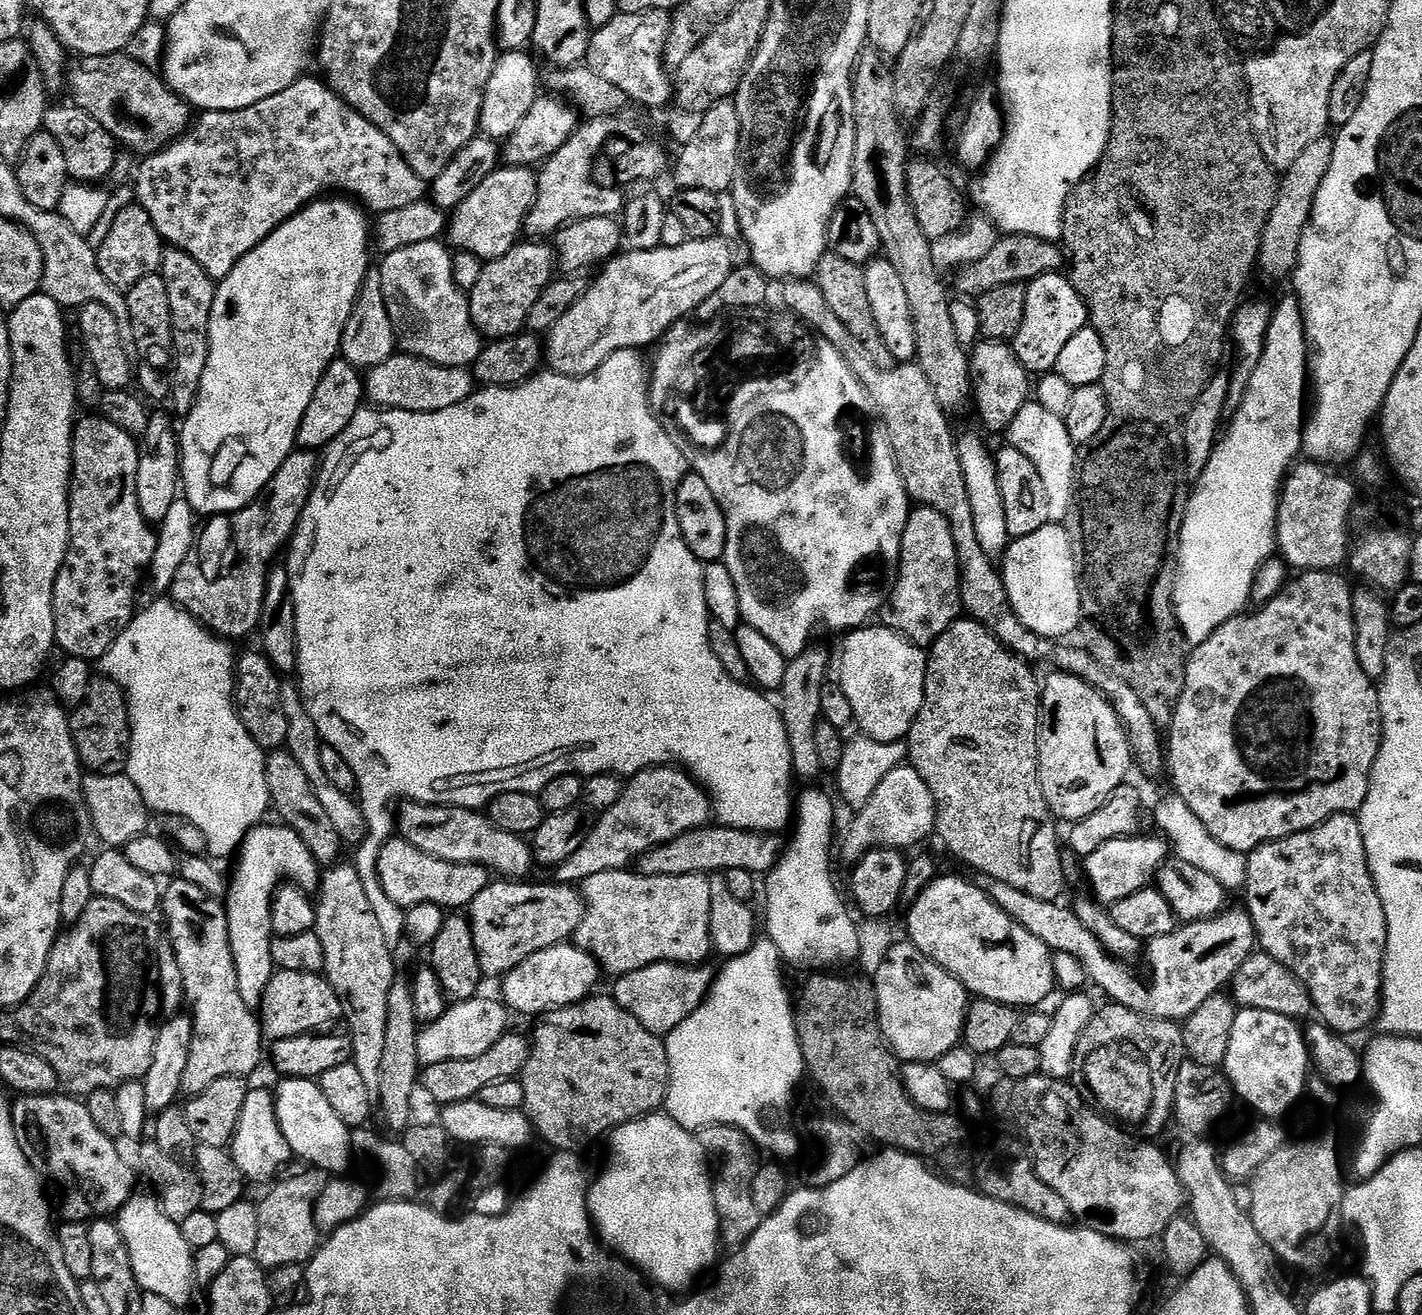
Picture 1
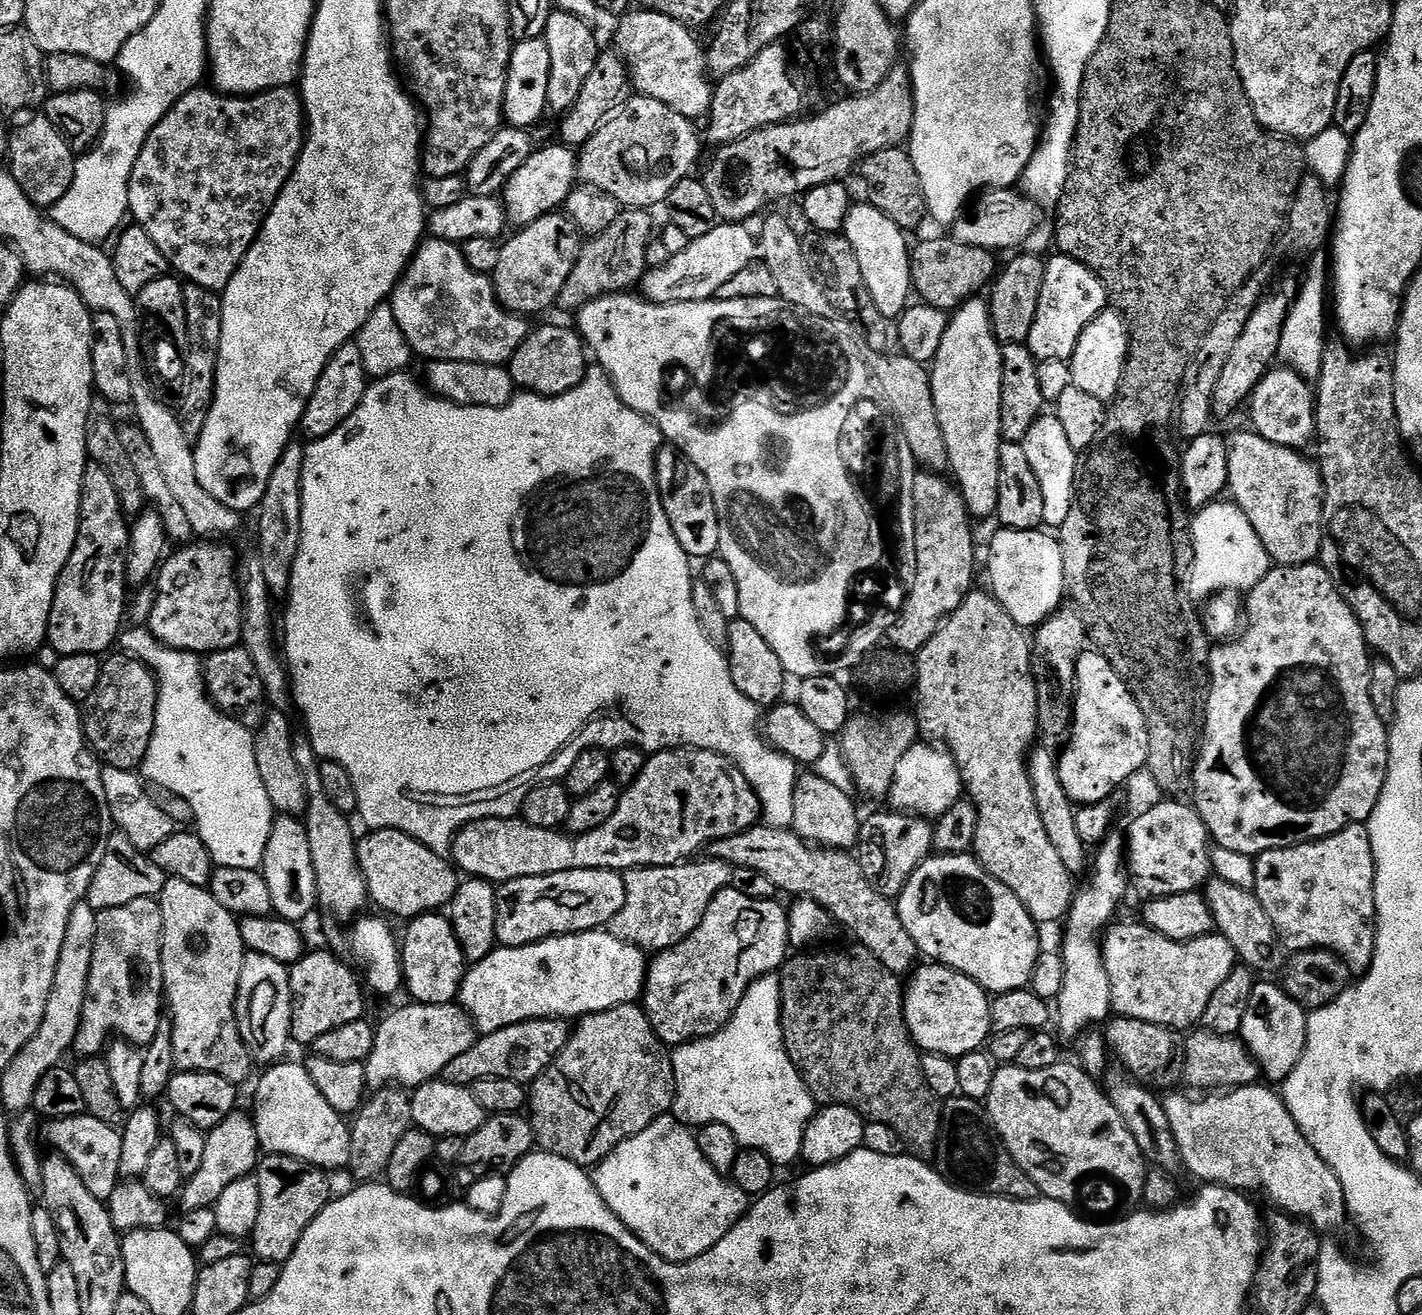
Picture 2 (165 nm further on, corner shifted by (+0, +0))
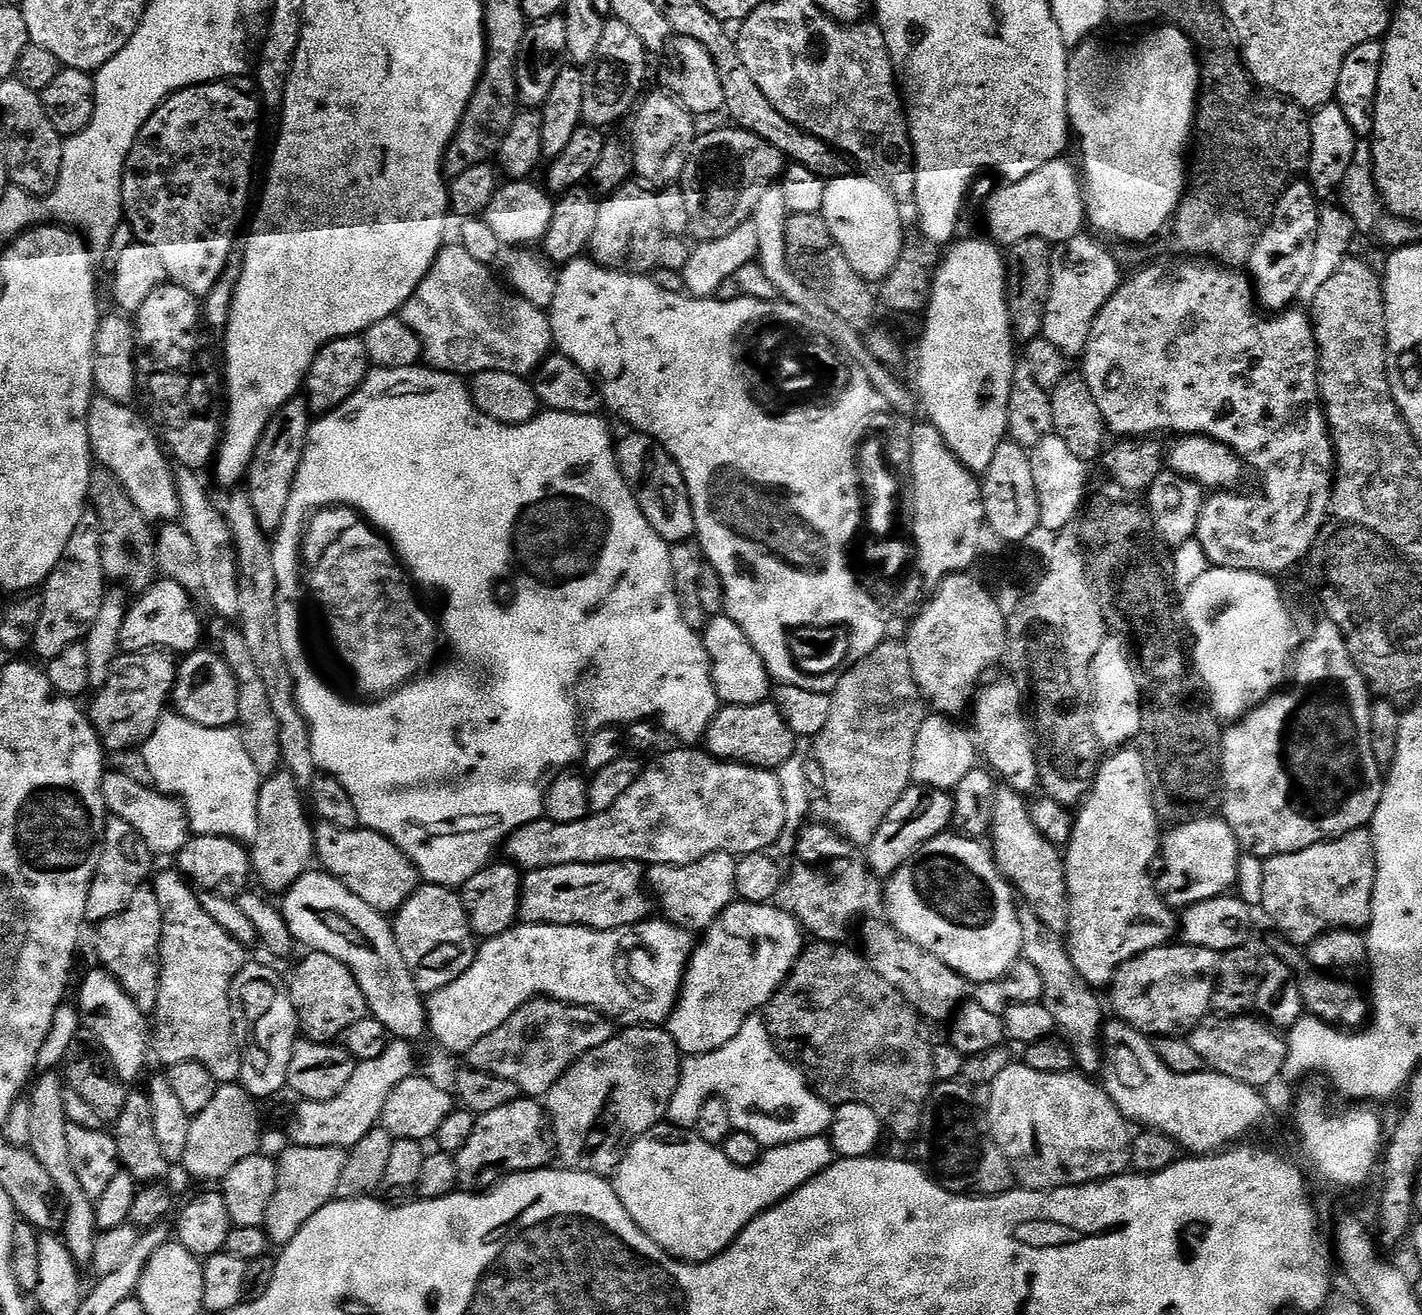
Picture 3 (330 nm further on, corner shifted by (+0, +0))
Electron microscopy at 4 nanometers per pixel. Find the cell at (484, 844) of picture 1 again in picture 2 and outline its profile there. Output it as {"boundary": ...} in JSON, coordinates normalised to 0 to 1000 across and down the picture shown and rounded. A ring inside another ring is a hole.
{"boundary":[[[471,569],[454,577],[451,589],[449,589],[446,595],[437,602],[435,616],[432,616],[423,628],[412,634],[402,636],[390,630],[373,628],[367,622],[331,624],[319,636],[316,651],[327,667],[345,669],[350,674],[361,668],[401,662],[430,660],[432,663],[438,664],[442,660],[468,660],[489,652],[492,645],[497,646],[503,639],[513,637],[526,630],[532,629],[534,623],[534,608],[530,604],[527,595],[525,595],[520,586],[513,583],[509,576],[493,569]]]}

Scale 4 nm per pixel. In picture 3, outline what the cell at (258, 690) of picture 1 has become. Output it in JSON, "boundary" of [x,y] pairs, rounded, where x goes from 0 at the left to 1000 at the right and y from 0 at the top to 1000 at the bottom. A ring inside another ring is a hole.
{"boundary":[[[154,495],[133,496],[126,503],[120,535],[126,544],[143,554],[162,554],[167,548],[167,522]]]}

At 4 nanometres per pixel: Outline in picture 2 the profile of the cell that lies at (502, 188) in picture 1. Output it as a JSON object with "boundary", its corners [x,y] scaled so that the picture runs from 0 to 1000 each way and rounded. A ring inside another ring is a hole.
{"boundary":[[[389,108],[386,113],[375,115],[373,120],[357,136],[357,141],[353,147],[353,154],[357,162],[357,170],[361,174],[369,173],[373,169],[385,164],[387,161],[396,159],[398,151],[406,142],[406,116],[402,112]]]}

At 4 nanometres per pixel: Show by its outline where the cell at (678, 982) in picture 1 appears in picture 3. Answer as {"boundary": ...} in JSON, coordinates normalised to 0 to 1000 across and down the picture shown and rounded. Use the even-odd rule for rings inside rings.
{"boundary":[[[515,686],[492,713],[484,730],[484,736],[481,739],[478,759],[473,772],[468,776],[470,786],[482,804],[493,803],[502,798],[508,798],[508,795],[511,795],[511,792],[513,792],[513,789],[516,789],[516,786],[522,783],[522,780],[528,773],[532,772],[543,761],[543,757],[551,750],[552,744],[557,740],[560,729],[567,720],[567,712],[556,693],[551,691],[551,694],[546,690],[545,687]]]}

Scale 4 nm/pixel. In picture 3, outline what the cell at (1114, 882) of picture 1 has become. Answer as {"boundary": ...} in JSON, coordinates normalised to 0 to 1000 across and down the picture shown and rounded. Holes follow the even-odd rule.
{"boundary":[[[847,622],[822,629],[817,636],[817,654],[818,651],[817,681],[822,690],[832,692],[867,678],[873,646],[860,622]]]}

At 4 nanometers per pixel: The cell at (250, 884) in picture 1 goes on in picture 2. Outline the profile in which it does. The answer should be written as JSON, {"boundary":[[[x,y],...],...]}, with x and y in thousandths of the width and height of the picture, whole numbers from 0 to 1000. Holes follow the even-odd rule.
{"boundary":[[[184,725],[172,726],[166,757],[166,779],[181,810],[191,811],[200,803],[205,791],[205,754],[200,734],[192,733]]]}

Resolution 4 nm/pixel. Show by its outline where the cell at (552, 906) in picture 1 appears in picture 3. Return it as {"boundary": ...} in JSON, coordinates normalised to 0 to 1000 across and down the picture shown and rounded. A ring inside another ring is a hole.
{"boundary":[[[444,654],[375,660],[368,664],[366,671],[365,699],[369,703],[432,707],[456,699],[458,690],[460,687],[454,675],[454,658]]]}

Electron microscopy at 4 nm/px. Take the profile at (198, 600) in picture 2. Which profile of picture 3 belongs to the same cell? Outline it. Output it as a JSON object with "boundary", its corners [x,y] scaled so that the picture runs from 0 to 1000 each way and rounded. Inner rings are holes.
{"boundary":[[[113,440],[92,457],[89,473],[86,473],[84,492],[88,497],[115,494],[122,497],[137,496],[141,492],[143,475],[138,466],[136,451],[131,449],[125,443]]]}

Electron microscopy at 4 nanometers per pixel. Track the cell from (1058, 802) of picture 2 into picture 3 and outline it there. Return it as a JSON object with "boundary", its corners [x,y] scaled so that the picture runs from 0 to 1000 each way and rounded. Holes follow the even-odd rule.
{"boundary":[[[711,516],[694,520],[693,519],[687,525],[682,538],[684,551],[683,553],[685,554],[688,574],[691,580],[708,598],[713,600],[721,607],[725,606],[732,602],[731,586],[729,576],[730,570],[726,558],[726,551],[724,551],[720,540],[720,532],[717,529],[714,517]]]}

